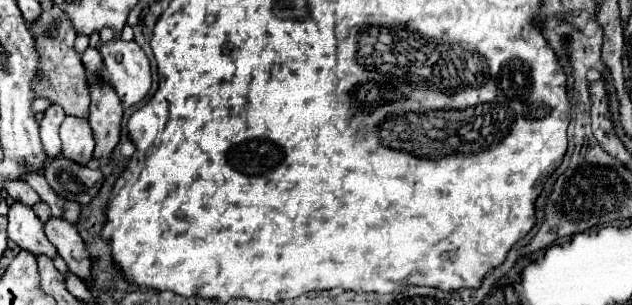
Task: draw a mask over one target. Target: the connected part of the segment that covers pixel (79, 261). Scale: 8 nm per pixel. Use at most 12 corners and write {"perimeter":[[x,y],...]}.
{"perimeter":[[51,217],[45,235],[75,275],[91,261],[75,225]]}

